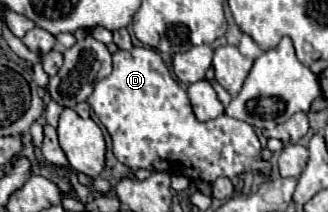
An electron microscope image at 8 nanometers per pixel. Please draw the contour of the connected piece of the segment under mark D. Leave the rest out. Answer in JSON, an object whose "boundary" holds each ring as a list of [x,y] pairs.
{"boundary":[[[131,48],[129,52],[119,50],[113,54],[113,72],[97,82],[93,96],[87,100],[101,120],[101,124],[107,128],[113,140],[113,154],[119,162],[127,164],[131,170],[145,168],[145,170],[157,170],[157,172],[169,172],[169,174],[183,174],[187,178],[199,178],[203,182],[215,182],[219,176],[235,178],[245,170],[269,170],[269,162],[261,158],[261,144],[251,124],[229,118],[227,114],[197,122],[193,116],[187,92],[181,90],[181,86],[171,78],[169,68],[161,60],[161,56],[151,48]]]}

